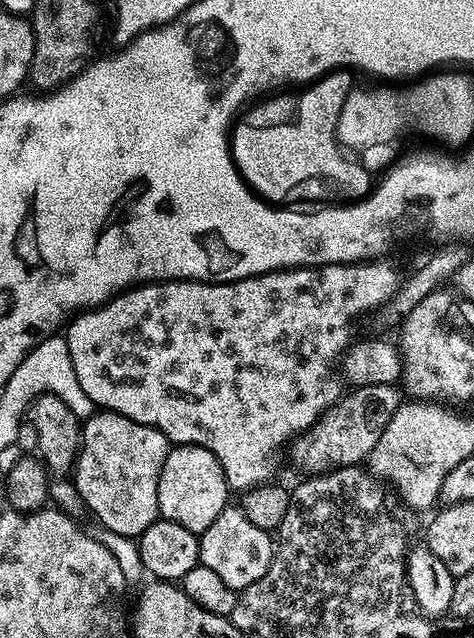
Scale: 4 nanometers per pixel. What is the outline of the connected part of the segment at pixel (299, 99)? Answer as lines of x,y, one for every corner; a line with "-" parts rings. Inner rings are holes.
337,69
329,71
327,75
315,80
311,85
305,86
303,89
293,90
296,91
293,95
284,95
288,93
269,94
267,97
253,102
251,106
235,120
234,126
230,131
232,160
236,162
236,170
240,172
240,176
243,177
244,182
246,183
248,195
252,195
252,199
256,199
256,203
262,204
263,207
268,207
268,211
277,211
278,213
297,215
298,217
316,217
316,211
320,211
320,207
324,207
324,203
336,203
336,191
340,191
340,199
344,199
344,187
340,187
340,183
352,183
352,179
360,179
360,191
370,191
370,188
364,184
364,178
370,174
367,166
365,166
363,162
349,157
346,154
345,148
341,147
339,139
336,138
338,113
342,113
342,105
346,101
346,97
354,89
352,75
353,72
351,70

